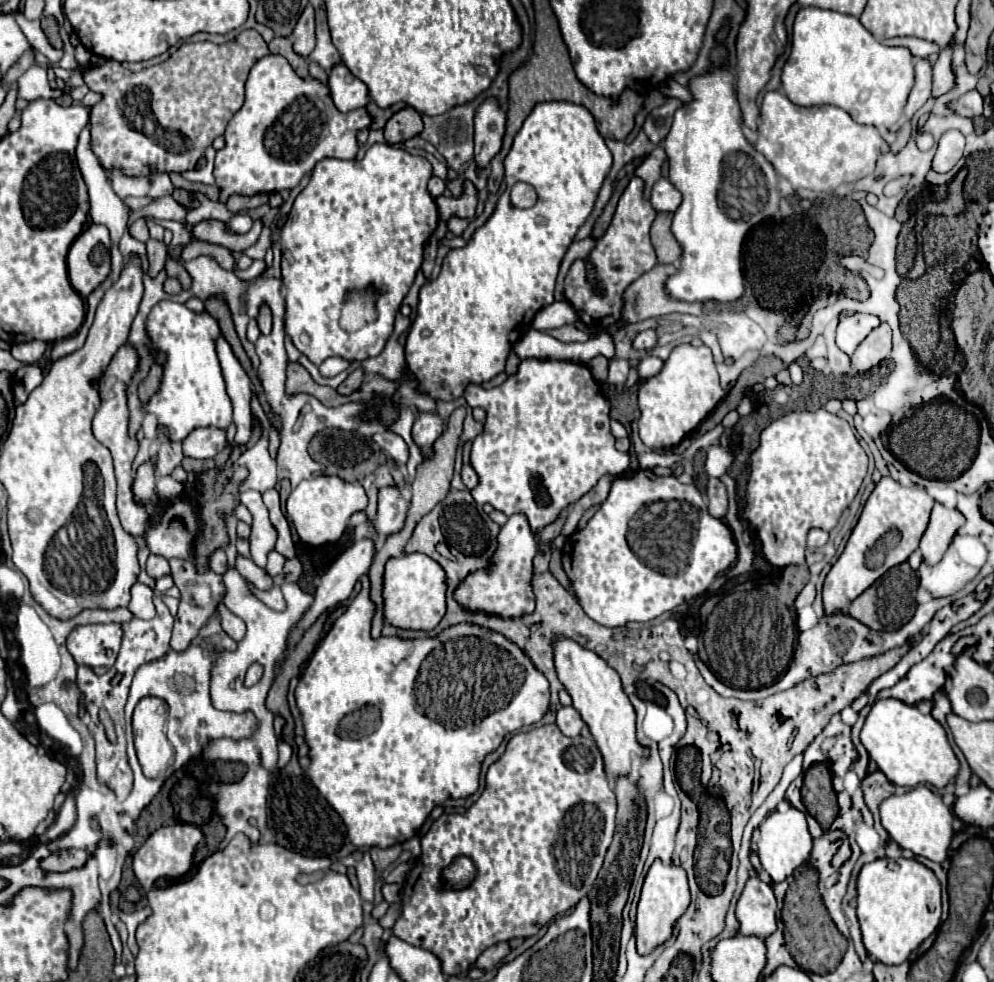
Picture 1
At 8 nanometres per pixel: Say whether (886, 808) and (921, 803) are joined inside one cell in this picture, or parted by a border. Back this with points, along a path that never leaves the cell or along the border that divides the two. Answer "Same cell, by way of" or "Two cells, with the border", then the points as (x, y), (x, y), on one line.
Same cell, by way of (904, 804)

